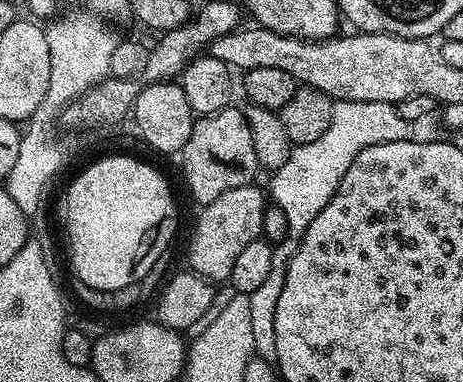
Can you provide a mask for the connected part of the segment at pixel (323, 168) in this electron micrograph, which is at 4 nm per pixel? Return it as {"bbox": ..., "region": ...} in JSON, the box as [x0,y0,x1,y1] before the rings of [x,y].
{"bbox":[249,99,411,361],"region":[[[338,99],[331,109],[331,125],[327,125],[323,137],[319,137],[310,143],[296,144],[290,150],[287,161],[283,161],[279,170],[272,172],[273,195],[271,191],[271,199],[272,202],[273,199],[277,202],[277,207],[281,210],[282,217],[285,218],[285,227],[289,230],[291,239],[287,240],[282,247],[280,245],[274,246],[271,274],[267,276],[267,281],[263,281],[263,285],[259,285],[259,289],[255,289],[249,295],[251,301],[251,337],[255,337],[253,349],[260,358],[270,361],[276,360],[275,305],[279,301],[279,293],[283,289],[285,267],[289,263],[289,258],[295,253],[297,240],[303,237],[307,225],[311,225],[311,221],[315,221],[315,217],[319,217],[319,213],[323,213],[323,205],[327,205],[331,201],[331,197],[335,197],[335,193],[339,189],[339,181],[343,181],[343,173],[347,173],[347,169],[351,169],[351,161],[355,161],[355,157],[359,157],[359,153],[363,153],[363,149],[367,149],[371,145],[403,141],[410,138],[410,135],[411,124],[403,121],[403,117],[399,117],[394,104],[384,103],[383,101],[343,101]]]}

